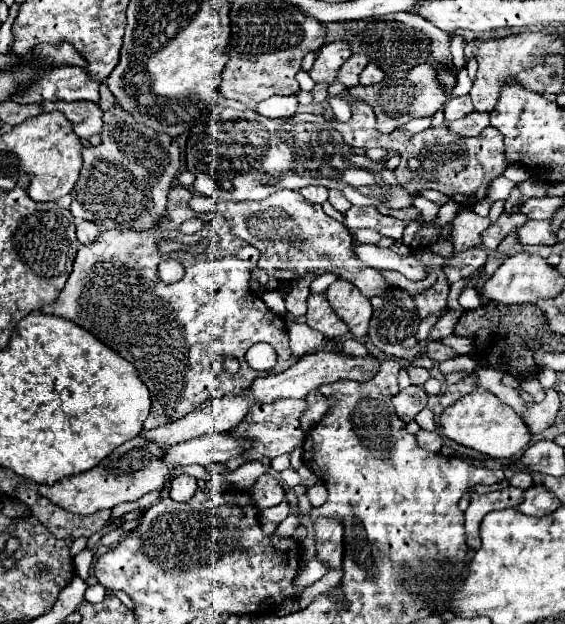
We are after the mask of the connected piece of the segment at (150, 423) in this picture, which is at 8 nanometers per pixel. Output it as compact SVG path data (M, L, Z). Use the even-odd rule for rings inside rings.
M174 185L168 195L168 217L158 223L156 231L136 233L136 231L104 231L96 243L82 245L78 249L78 255L74 259L74 269L66 281L66 287L58 295L58 299L46 307L42 307L42 313L58 315L64 319L70 319L78 323L80 327L86 327L92 335L96 335L102 343L112 347L116 353L120 353L126 361L130 361L142 383L150 389L152 395L152 411L144 423L144 429L154 429L160 425L166 425L166 419L180 419L186 413L194 411L200 403L204 403L210 397L220 397L226 393L240 393L254 377L270 375L272 371L254 371L246 359L244 353L254 343L270 343L272 347L278 347L278 363L274 367L274 373L286 371L294 359L290 355L288 347L288 333L284 319L270 311L266 303L250 291L248 281L252 275L252 267L258 263L260 251L246 243L244 239L238 239L230 233L230 227L222 215L206 213L202 219L206 221L206 227L194 235L184 235L180 231L180 225L186 219L198 217L190 205L190 191L182 185ZM204 237L220 237L216 245L212 245L204 255L190 255L186 251L174 251L174 253L160 253L158 243L162 239L176 239L180 243L194 243ZM164 259L178 259L186 267L186 277L180 283L164 285L158 279L158 263ZM226 355L232 355L240 361L240 371L236 375L230 375L222 369L222 359Z

